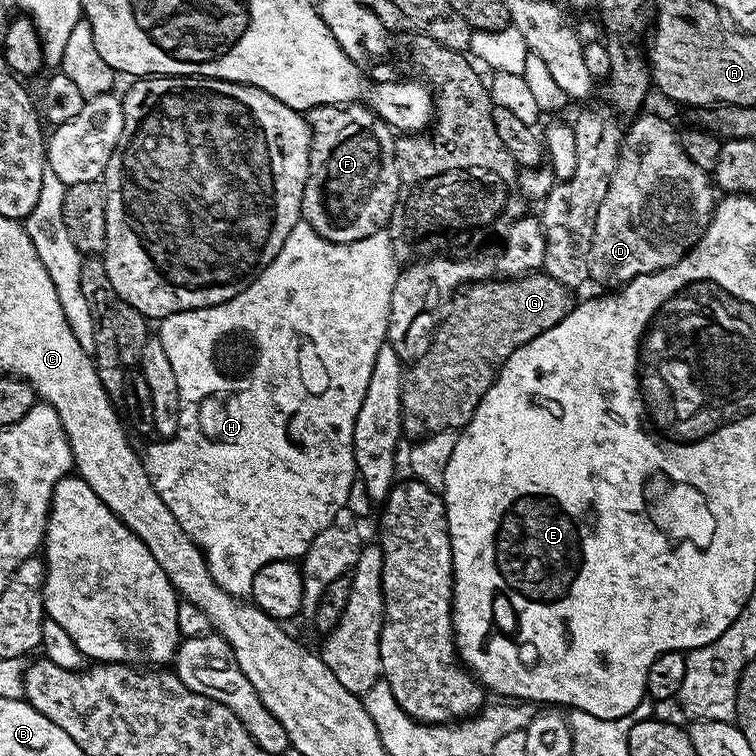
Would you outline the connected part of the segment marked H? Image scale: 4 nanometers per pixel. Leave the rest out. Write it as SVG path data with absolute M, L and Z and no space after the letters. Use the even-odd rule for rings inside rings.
M301 222L296 225L296 231L288 235L288 240L282 242L282 250L279 256L272 259L272 264L266 266L266 270L262 270L262 274L258 274L258 278L246 290L242 290L242 294L238 294L232 299L228 299L224 303L219 303L218 306L200 307L198 310L186 310L178 314L170 314L163 317L159 321L160 332L158 338L162 342L162 348L166 350L166 354L170 358L170 366L174 366L174 375L178 378L178 394L180 395L180 430L177 435L161 439L160 444L156 444L152 448L152 464L147 465L148 473L150 474L150 482L154 482L154 490L158 490L158 494L162 498L162 502L166 502L166 506L170 506L170 514L174 514L174 518L178 518L178 522L182 526L182 530L186 530L186 534L194 541L201 552L204 553L204 560L208 563L210 574L218 582L218 586L222 586L222 590L226 590L231 596L237 598L248 598L252 595L252 583L254 576L258 573L260 567L266 566L268 563L276 560L290 560L295 561L297 558L303 557L304 553L308 551L308 547L314 542L314 538L322 530L326 530L326 526L330 526L330 522L334 522L334 518L343 508L348 507L354 513L357 519L364 520L365 517L370 515L374 501L369 496L368 488L365 482L358 478L355 454L353 452L353 436L355 428L355 419L358 418L360 406L362 406L363 399L366 398L368 384L370 382L372 370L374 370L375 355L378 350L383 346L388 334L388 315L391 310L391 294L394 281L394 273L392 274L392 266L394 267L394 257L392 254L392 238L387 231L375 232L366 238L362 238L358 242L354 242L351 246L338 246L334 242L330 242L326 238L322 238L316 231L313 230L311 223ZM248 328L252 328L252 333L255 336L260 336L261 342L266 342L276 352L276 356L264 356L264 348L260 348L260 359L253 364L250 362L250 350L244 347L239 347L237 353L233 352L230 348L224 348L220 352L220 343L223 340L228 340L231 336L236 336L239 341L243 343L248 339ZM296 335L304 336L304 384L300 384L300 380L296 380L296 376L300 376L300 372L296 372L296 368L292 368L292 364L296 364L296 360L292 360L292 356L296 356Z

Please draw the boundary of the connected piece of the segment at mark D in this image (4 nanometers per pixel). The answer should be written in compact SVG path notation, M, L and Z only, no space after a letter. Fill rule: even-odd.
M644 116L633 122L623 133L620 147L620 161L612 172L606 196L598 208L596 222L592 226L592 246L590 249L590 272L604 284L623 286L634 278L647 276L656 271L675 254L687 253L688 249L704 234L714 211L714 184L709 173L694 163L684 153L678 132L672 129L668 120L660 116Z

